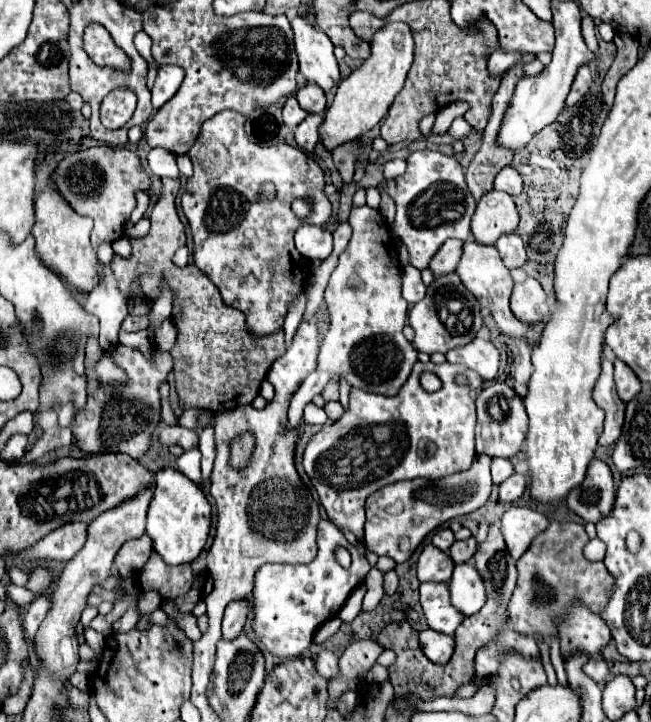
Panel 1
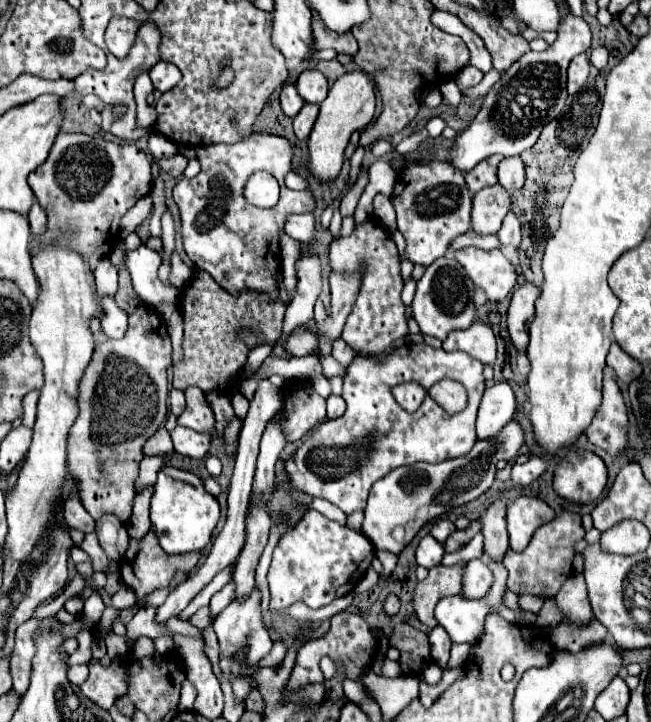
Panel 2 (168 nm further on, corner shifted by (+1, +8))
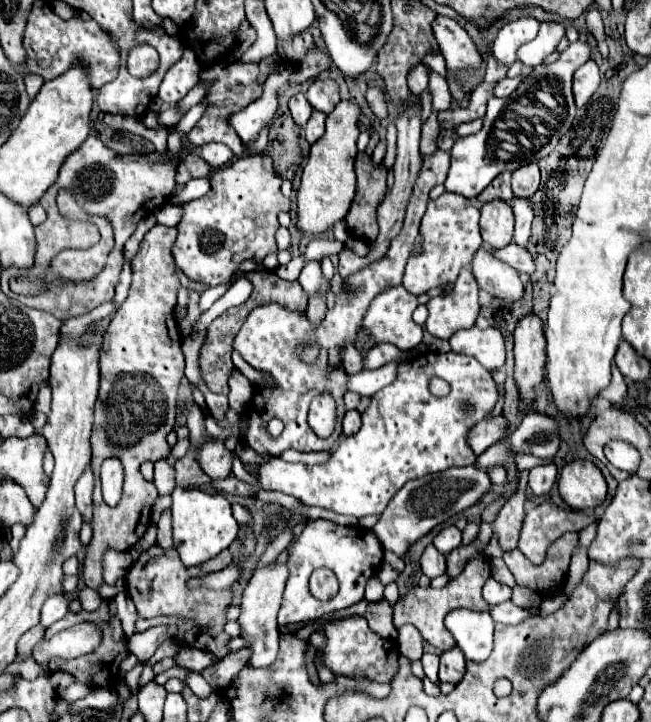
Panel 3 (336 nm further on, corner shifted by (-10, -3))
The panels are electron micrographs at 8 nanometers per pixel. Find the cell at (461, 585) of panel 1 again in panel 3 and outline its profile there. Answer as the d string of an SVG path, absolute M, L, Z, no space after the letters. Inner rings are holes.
M493 577L487 579L487 583L483 585L483 599L489 603L489 607L495 607L507 599L511 599L511 589L499 581L495 581Z

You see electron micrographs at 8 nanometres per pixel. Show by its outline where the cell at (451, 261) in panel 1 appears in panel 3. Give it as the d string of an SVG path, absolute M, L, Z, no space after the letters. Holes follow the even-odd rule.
M509 243L503 249L491 249L491 255L505 261L505 263L509 263L517 271L523 271L523 273L529 273L529 275L535 271L531 253L523 247L519 247L519 245L515 245L515 243Z

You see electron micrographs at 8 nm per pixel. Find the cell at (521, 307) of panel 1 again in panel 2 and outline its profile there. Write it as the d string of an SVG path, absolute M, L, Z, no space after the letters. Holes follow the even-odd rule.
M526 282L514 290L512 302L508 306L508 334L518 354L526 352L528 346L528 322L534 318L534 302L540 296L540 290Z

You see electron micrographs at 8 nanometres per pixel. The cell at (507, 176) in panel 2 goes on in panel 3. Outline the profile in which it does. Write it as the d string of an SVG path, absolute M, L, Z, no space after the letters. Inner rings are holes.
M529 163L529 165L515 169L513 177L511 177L511 185L513 185L515 197L523 197L523 199L533 197L539 189L539 167L537 167L537 163Z

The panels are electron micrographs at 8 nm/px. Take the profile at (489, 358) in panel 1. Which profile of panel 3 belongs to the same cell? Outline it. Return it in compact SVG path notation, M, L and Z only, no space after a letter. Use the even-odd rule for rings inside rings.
M471 327L457 331L449 343L455 353L475 357L489 371L501 369L505 365L505 341L501 331L495 327Z

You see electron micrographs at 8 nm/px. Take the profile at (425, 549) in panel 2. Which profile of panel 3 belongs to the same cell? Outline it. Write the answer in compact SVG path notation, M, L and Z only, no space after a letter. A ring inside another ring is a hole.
M429 545L423 555L421 555L421 571L427 575L427 577L439 577L443 575L447 569L447 563L445 563L445 555L439 553L433 545Z

